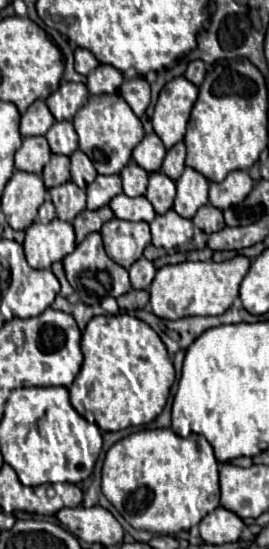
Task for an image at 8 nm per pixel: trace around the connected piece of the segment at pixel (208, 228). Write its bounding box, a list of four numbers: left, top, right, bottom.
[192,203,224,233]

